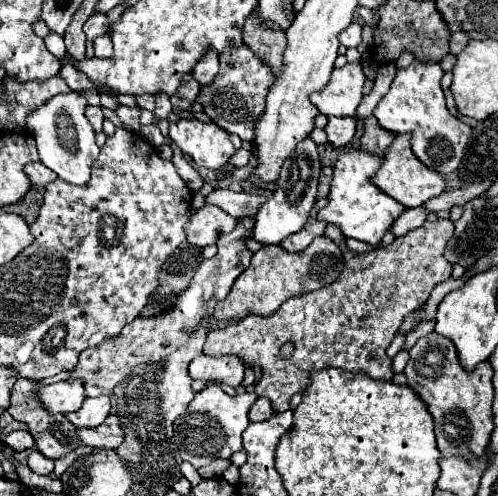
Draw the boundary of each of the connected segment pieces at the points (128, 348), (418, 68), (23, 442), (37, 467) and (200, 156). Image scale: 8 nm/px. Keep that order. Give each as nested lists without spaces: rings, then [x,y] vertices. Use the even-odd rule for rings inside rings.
[[[251,217],[239,219],[237,227],[221,235],[217,241],[217,255],[213,259],[205,259],[197,273],[191,279],[191,285],[179,295],[175,307],[167,311],[165,315],[157,317],[137,317],[131,325],[125,325],[123,331],[117,337],[105,339],[97,347],[89,347],[79,355],[79,363],[71,373],[71,379],[83,379],[85,383],[85,395],[87,397],[97,397],[97,395],[111,395],[113,387],[119,385],[135,365],[139,363],[159,363],[163,361],[169,353],[173,353],[177,347],[181,347],[193,331],[201,325],[201,321],[209,315],[213,315],[213,307],[217,301],[225,299],[231,291],[233,281],[249,267],[253,251],[249,251],[247,241],[253,231],[253,221]]]
[[[415,59],[409,67],[397,69],[389,93],[379,101],[375,117],[379,125],[393,133],[411,133],[413,153],[427,165],[447,175],[455,171],[463,159],[463,151],[471,137],[471,127],[449,113],[445,95],[441,89],[443,69],[439,63],[427,63]]]
[[[11,431],[7,437],[5,437],[5,443],[17,451],[23,451],[23,449],[29,449],[35,445],[33,441],[33,435],[29,431]]]
[[[37,449],[29,455],[27,465],[31,467],[31,471],[35,471],[35,473],[39,473],[39,475],[51,475],[51,473],[53,473],[53,467],[55,467],[53,459],[47,459],[47,457],[45,457],[43,453],[39,453]]]
[[[179,119],[169,125],[169,137],[185,155],[207,169],[221,169],[235,153],[229,135],[215,123]]]

